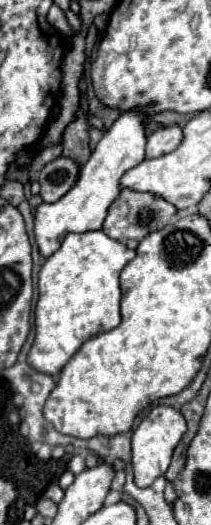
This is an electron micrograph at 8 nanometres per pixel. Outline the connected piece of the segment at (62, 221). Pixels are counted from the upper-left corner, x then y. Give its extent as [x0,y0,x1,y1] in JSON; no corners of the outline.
[34,109,146,259]

